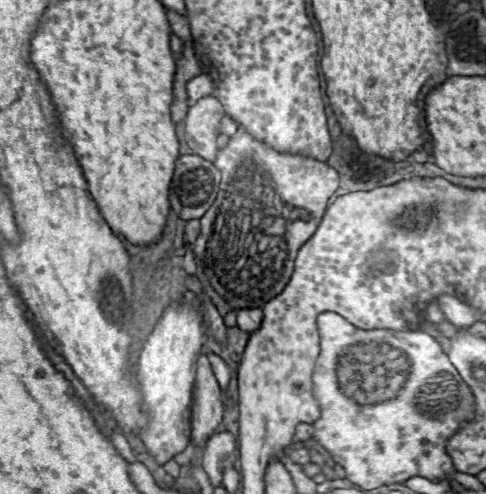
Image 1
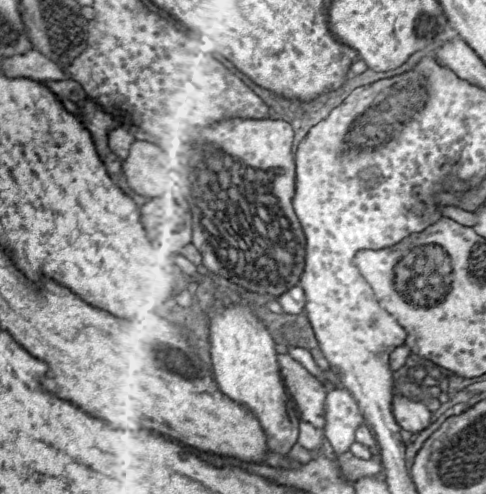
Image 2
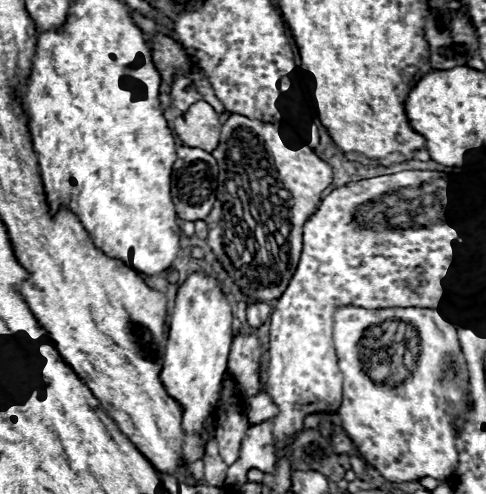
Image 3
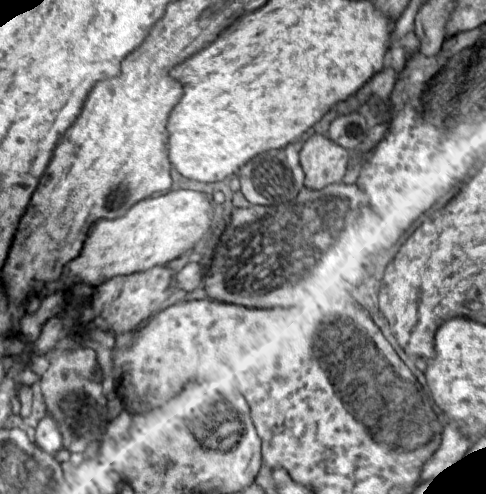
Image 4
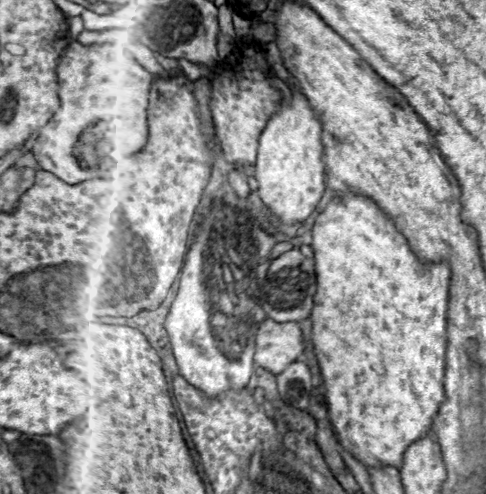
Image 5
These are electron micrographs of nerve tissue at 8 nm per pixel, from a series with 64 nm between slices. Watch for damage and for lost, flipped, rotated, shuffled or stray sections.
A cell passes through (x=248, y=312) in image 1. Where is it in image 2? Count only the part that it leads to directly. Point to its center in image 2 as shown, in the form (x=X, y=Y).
(x=293, y=302)

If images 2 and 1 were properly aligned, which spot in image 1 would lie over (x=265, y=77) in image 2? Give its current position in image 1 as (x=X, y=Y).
(x=343, y=120)

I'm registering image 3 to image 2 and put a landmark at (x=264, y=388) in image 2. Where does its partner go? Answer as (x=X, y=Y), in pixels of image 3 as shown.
(x=197, y=398)

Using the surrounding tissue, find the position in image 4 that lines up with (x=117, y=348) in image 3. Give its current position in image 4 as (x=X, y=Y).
(x=98, y=172)

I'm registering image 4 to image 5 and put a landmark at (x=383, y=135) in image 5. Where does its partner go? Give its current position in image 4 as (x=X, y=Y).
(x=86, y=174)

